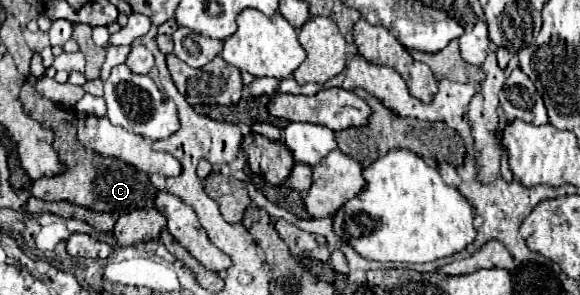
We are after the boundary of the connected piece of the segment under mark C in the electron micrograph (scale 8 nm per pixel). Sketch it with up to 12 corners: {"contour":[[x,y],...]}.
{"contour":[[32,84],[20,102],[54,130],[64,174],[40,178],[32,196],[90,210],[152,208],[148,174],[86,150],[76,112]]}

